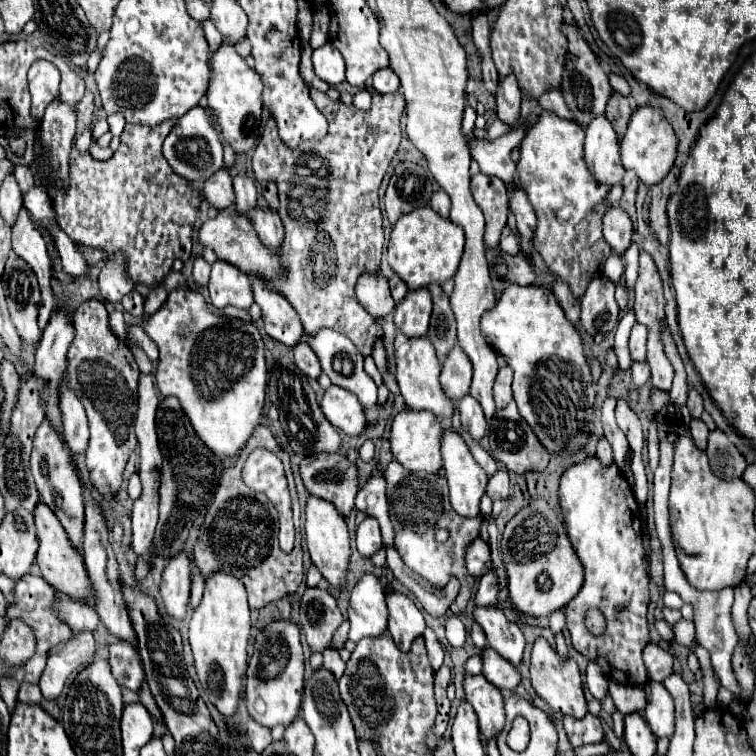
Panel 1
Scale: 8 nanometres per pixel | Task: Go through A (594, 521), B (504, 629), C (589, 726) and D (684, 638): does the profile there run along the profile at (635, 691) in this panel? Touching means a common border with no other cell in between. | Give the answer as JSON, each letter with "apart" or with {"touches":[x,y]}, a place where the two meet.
{"A":{"touches":[627,682]},"B":"apart","C":"apart","D":"apart"}

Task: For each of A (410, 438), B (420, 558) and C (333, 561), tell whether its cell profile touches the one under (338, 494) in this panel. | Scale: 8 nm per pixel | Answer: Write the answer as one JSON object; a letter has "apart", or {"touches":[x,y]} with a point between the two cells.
{"A":"apart","B":"apart","C":{"touches":[331,502]}}

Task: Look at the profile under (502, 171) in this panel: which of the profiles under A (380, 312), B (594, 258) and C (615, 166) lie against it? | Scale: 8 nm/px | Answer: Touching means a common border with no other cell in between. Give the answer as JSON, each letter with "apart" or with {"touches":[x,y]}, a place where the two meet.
{"A":"apart","B":{"touches":[524,134]},"C":"apart"}

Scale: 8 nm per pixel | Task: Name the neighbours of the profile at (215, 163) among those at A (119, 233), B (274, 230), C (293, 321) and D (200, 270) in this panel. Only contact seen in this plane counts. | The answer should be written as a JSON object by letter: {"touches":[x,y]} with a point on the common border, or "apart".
{"A":{"touches":[167,161]},"B":"apart","C":"apart","D":"apart"}

